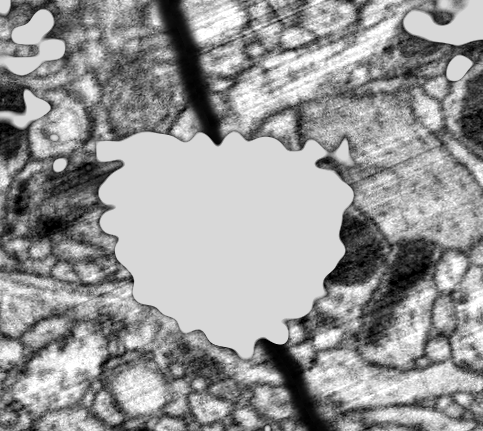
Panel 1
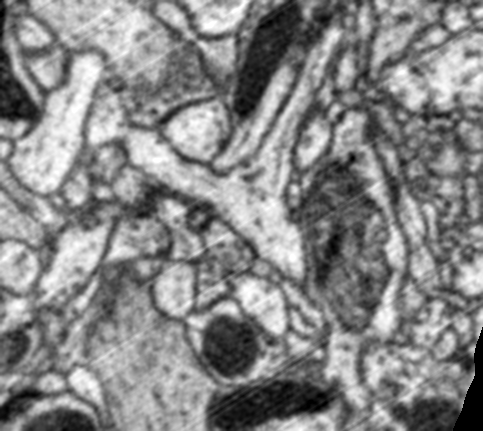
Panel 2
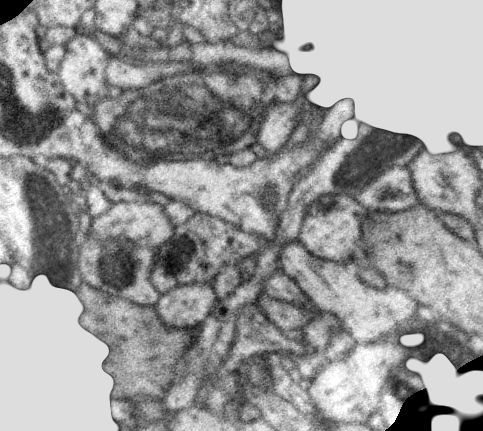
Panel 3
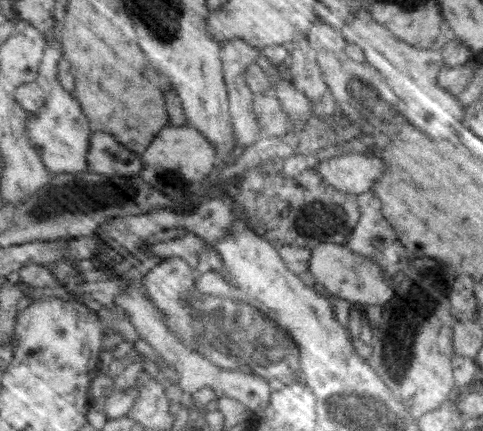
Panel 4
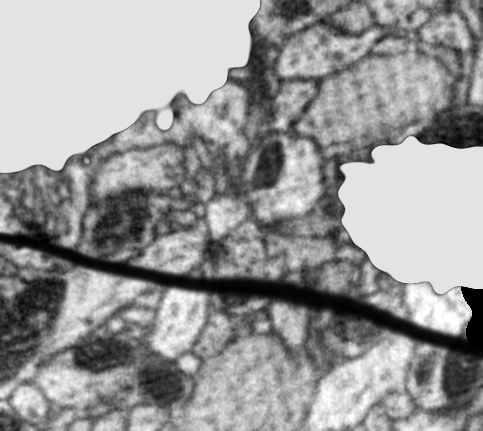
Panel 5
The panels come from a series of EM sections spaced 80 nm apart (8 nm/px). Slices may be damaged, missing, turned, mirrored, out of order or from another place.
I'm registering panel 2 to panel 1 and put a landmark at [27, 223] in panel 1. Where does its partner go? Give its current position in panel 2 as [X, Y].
[317, 4]

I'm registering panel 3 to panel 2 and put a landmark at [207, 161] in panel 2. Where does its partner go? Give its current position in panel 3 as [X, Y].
[303, 231]

